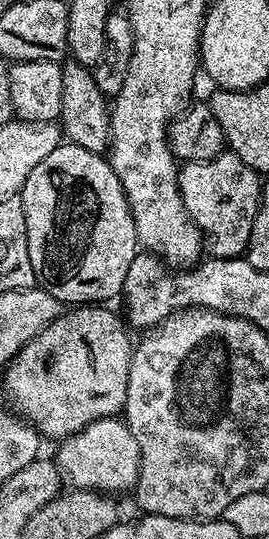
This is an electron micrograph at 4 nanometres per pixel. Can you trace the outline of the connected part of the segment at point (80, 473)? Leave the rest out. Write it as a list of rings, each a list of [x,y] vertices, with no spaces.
[[[122,418],[93,421],[83,431],[62,440],[58,447],[59,452],[53,455],[54,462],[72,488],[104,493],[130,492],[139,480],[141,453],[137,449],[137,441],[133,441],[133,433]]]

